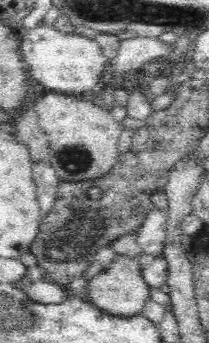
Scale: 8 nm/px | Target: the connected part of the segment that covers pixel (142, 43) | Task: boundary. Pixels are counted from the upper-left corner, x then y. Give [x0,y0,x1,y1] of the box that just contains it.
[104,37,174,81]

